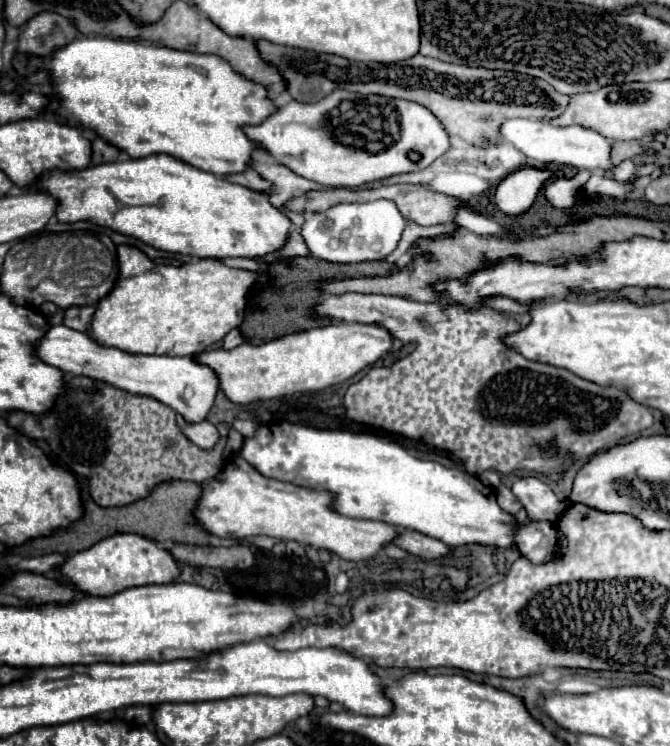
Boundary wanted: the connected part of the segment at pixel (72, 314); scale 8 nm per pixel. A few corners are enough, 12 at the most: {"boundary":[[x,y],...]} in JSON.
{"boundary":[[94,306],[64,308],[64,324],[86,332]]}

